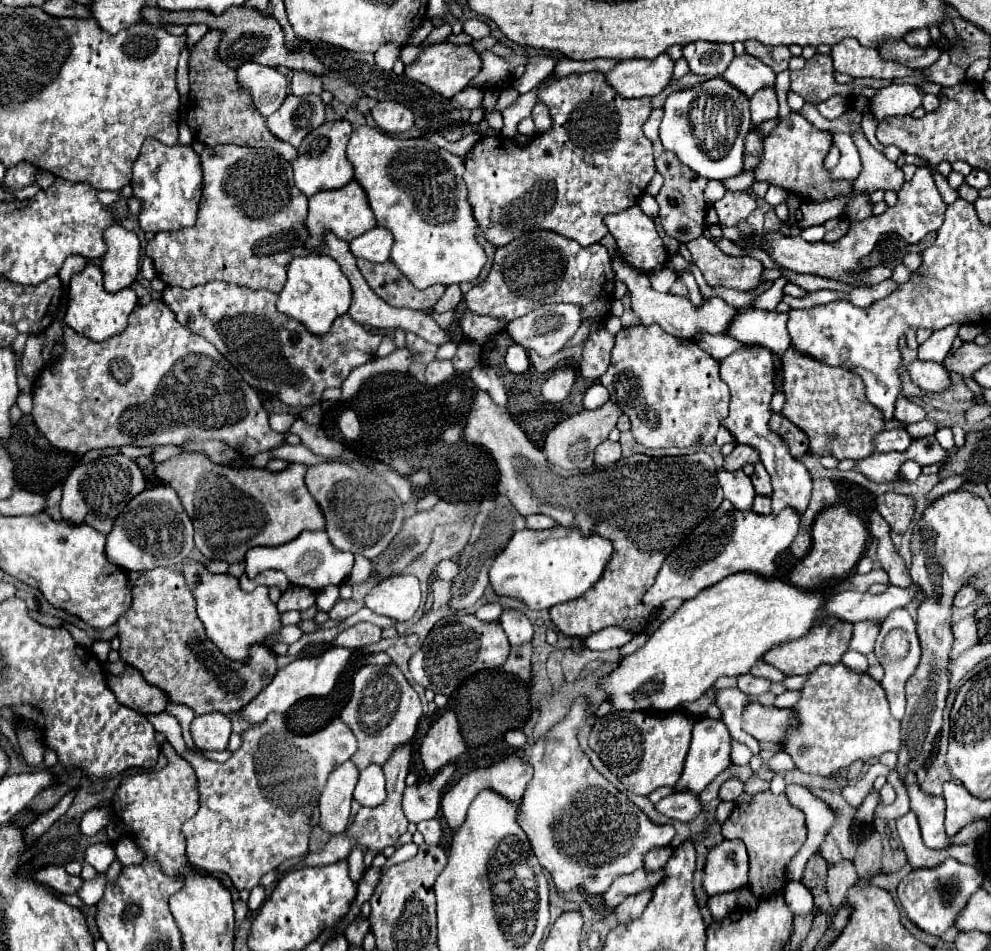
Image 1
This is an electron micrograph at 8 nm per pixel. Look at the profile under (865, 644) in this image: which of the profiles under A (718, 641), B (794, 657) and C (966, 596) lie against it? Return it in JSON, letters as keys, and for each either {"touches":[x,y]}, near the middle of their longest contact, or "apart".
{"A":{"touches":[867,621]},"B":{"touches":[851,636]},"C":"apart"}

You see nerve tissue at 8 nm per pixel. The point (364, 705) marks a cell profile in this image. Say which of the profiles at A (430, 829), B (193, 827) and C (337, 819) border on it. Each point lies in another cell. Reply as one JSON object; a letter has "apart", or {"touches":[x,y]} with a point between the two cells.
{"A":"apart","B":{"touches":[353,733]},"C":{"touches":[356,764]}}

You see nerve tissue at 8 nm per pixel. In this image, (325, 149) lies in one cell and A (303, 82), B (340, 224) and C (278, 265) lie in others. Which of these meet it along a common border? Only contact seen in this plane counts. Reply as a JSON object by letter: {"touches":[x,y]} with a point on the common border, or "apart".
{"A":"apart","B":{"touches":[330,189]},"C":{"touches":[294,182]}}

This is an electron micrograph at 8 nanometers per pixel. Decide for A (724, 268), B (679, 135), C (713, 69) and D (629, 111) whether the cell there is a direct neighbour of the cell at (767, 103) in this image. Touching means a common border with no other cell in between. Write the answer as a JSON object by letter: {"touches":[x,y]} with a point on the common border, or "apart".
{"A":"apart","B":{"touches":[749,111]},"C":"apart","D":"apart"}

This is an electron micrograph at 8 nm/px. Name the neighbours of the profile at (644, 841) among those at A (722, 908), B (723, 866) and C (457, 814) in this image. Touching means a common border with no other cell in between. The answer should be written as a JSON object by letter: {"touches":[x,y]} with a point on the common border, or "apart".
{"A":"apart","B":"apart","C":{"touches":[529,780]}}

